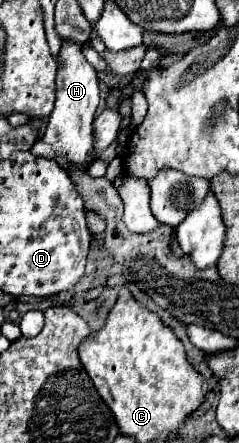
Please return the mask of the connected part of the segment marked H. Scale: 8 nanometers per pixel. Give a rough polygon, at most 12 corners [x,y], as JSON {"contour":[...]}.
{"contour":[[64,42],[56,104],[32,154],[88,170],[96,70]]}

